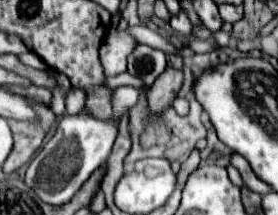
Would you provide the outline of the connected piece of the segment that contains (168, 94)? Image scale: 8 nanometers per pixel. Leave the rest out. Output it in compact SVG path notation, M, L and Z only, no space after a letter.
M167 67L159 75L159 81L155 81L155 85L151 85L151 89L147 91L151 111L161 113L167 105L171 105L181 85L183 85L183 71L175 67Z

